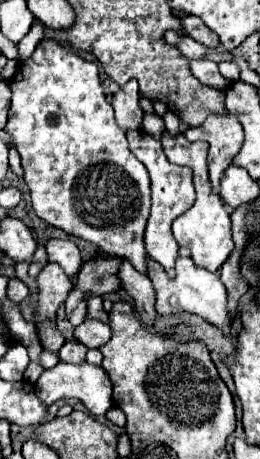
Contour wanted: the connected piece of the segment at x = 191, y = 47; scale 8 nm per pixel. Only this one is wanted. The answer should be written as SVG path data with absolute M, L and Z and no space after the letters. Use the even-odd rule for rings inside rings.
M165 32L165 40L167 40L167 44L177 46L183 52L183 56L187 56L189 60L199 60L199 58L205 58L205 54L207 54L207 48L203 44L195 42L191 36L179 36L175 32Z

